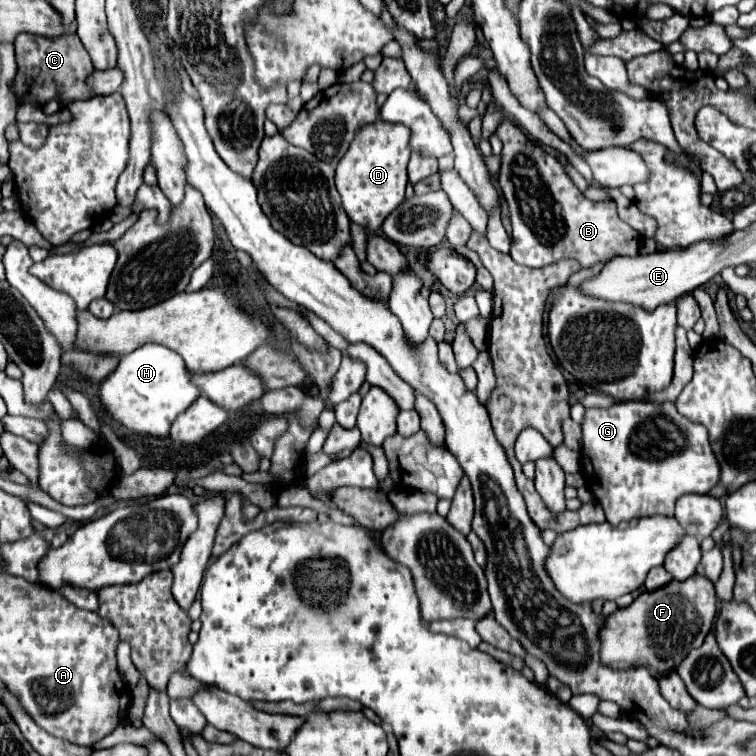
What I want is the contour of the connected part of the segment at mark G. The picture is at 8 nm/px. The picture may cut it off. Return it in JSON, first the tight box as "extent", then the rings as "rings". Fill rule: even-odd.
{"extent":[582,401,720,525],"rings":[[[628,401],[614,403],[606,409],[592,407],[586,409],[582,433],[582,465],[586,471],[586,483],[602,505],[606,521],[612,525],[630,521],[634,517],[674,517],[674,503],[678,497],[682,497],[684,493],[710,493],[710,489],[720,483],[720,465],[708,443],[708,431],[700,423],[688,421],[686,417],[680,419],[674,403]]]}

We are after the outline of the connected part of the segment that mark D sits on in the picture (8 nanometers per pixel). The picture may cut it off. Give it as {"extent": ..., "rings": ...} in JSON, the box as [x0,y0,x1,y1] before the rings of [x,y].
{"extent":[336,119,410,231],"rings":[[[382,119],[372,125],[364,125],[364,129],[356,133],[356,141],[352,141],[348,153],[336,167],[336,187],[342,197],[342,207],[354,223],[378,231],[382,221],[404,201],[408,183],[406,165],[410,159],[408,137],[410,133],[406,125]]]}

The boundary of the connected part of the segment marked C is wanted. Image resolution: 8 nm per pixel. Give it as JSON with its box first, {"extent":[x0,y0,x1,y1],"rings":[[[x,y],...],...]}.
{"extent":[12,33,94,107],"rings":[[[20,33],[14,45],[16,45],[18,73],[12,81],[12,93],[16,93],[16,99],[20,103],[42,107],[44,103],[48,103],[48,99],[60,97],[60,101],[64,101],[62,107],[68,107],[74,99],[94,97],[92,89],[88,89],[88,77],[94,73],[94,65],[76,35],[46,39],[40,35]]]}

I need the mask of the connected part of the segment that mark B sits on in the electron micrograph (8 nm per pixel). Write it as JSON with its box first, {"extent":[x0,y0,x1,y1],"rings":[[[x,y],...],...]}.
{"extent":[496,121,640,267],"rings":[[[504,121],[496,135],[504,143],[500,189],[510,207],[512,249],[516,263],[526,267],[546,267],[560,259],[576,259],[582,267],[592,267],[618,255],[634,257],[640,251],[640,233],[618,217],[614,201],[590,201],[572,183],[562,163],[528,139],[512,121]]]}

